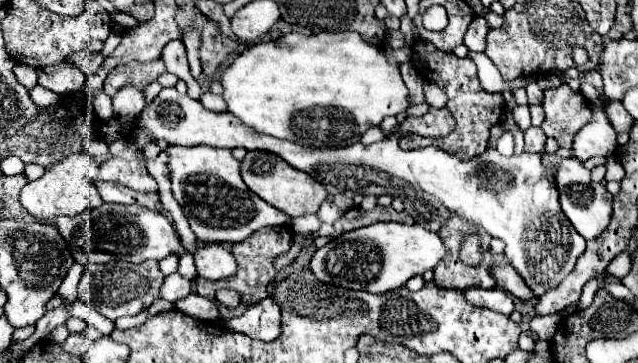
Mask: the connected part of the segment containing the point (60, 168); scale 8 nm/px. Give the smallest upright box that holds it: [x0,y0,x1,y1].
[21,151,103,221]

